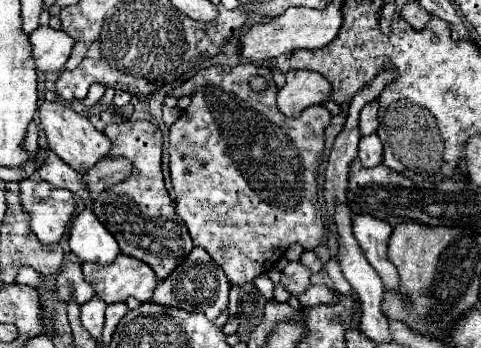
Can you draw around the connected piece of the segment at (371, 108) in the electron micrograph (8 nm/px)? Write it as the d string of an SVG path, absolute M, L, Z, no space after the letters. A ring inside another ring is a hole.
M368 103L360 111L360 133L362 133L362 137L376 133L376 129L378 129L378 115L376 113L378 113L376 103Z

